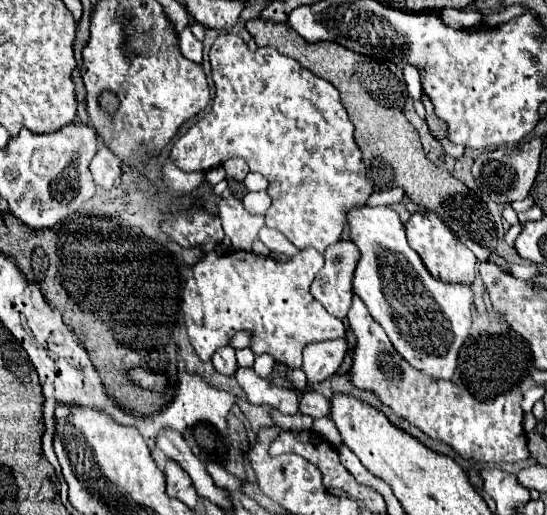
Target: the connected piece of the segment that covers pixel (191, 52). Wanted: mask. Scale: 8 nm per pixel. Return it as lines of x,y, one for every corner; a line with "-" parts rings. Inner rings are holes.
190,26
178,34
178,42
180,42
180,52
184,58
188,58
190,62
202,64
202,42
194,38
194,34
190,32

